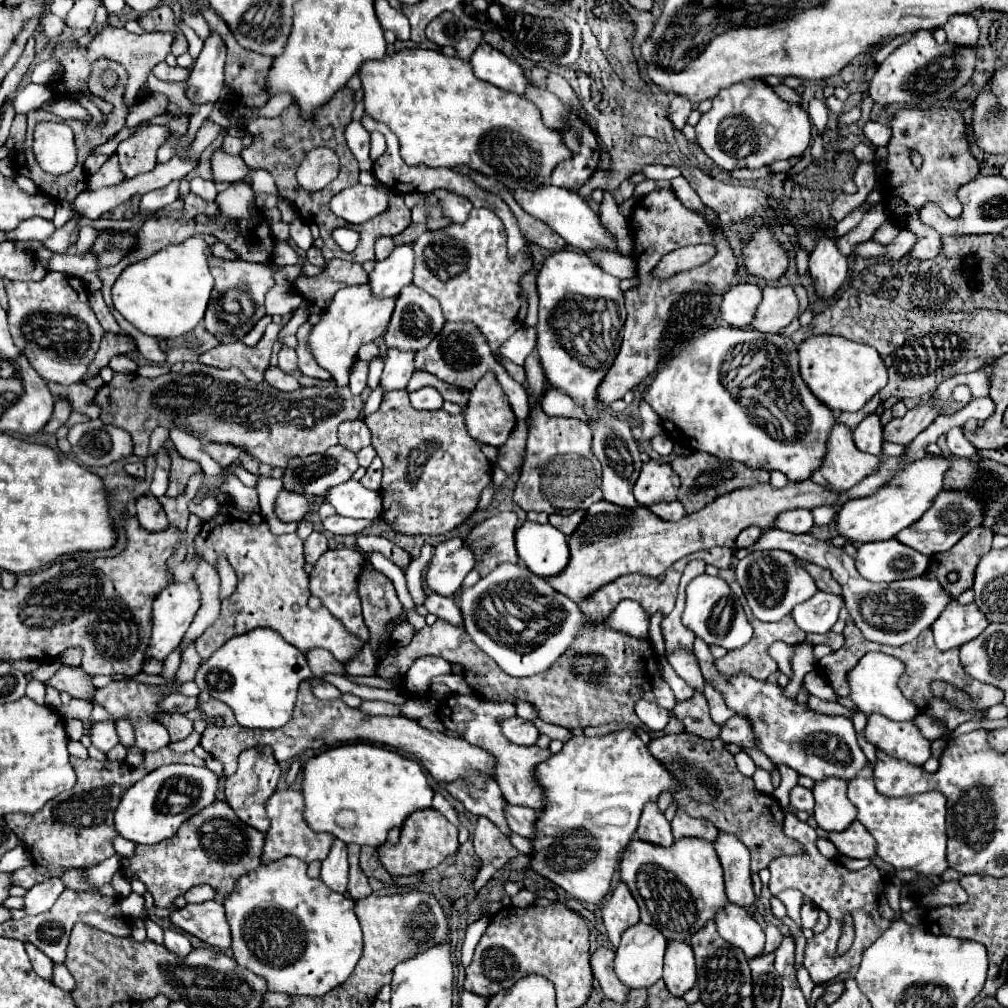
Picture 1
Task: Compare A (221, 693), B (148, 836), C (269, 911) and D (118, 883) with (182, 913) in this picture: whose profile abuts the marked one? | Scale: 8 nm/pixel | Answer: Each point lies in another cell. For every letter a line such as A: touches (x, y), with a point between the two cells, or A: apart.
A: apart
B: apart
C: touches (228, 923)
D: apart

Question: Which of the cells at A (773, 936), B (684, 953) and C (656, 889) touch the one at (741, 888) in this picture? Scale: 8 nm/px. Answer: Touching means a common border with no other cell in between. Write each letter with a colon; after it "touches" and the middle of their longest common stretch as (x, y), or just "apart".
A: apart
B: apart
C: touches (722, 870)

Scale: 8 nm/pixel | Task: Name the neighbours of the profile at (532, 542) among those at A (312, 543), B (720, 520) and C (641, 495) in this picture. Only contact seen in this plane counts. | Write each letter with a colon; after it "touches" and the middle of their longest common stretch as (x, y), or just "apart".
A: apart
B: touches (566, 563)
C: apart

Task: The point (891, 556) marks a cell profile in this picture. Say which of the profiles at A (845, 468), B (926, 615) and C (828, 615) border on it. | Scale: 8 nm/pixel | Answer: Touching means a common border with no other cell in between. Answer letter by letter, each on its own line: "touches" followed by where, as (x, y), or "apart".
A: apart
B: touches (881, 581)
C: apart

